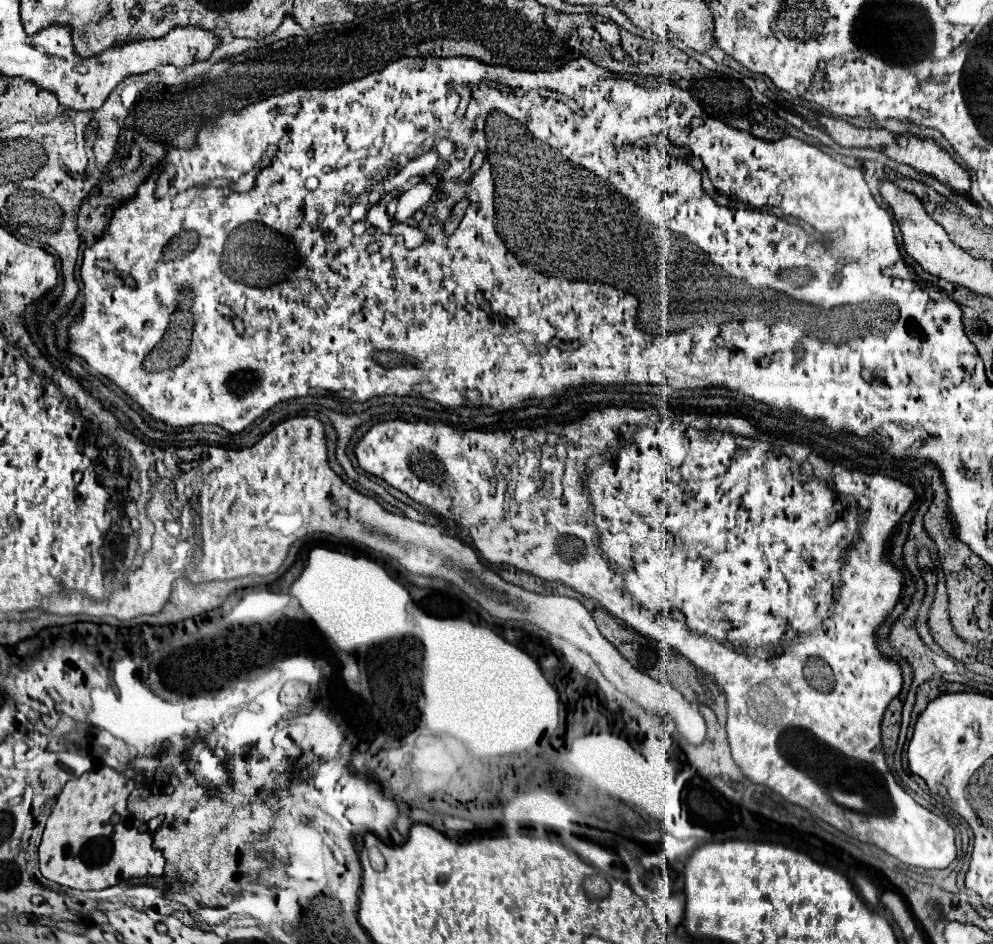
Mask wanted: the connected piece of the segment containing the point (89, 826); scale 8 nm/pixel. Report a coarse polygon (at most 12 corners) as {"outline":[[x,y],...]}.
{"outline":[[110,767],[70,779],[40,871],[70,889],[162,875],[160,825]]}

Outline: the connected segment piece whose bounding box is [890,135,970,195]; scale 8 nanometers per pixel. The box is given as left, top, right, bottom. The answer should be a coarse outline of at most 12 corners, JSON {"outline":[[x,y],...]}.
{"outline":[[904,135],[890,155],[936,177],[954,193],[970,191],[970,175],[932,139]]}

